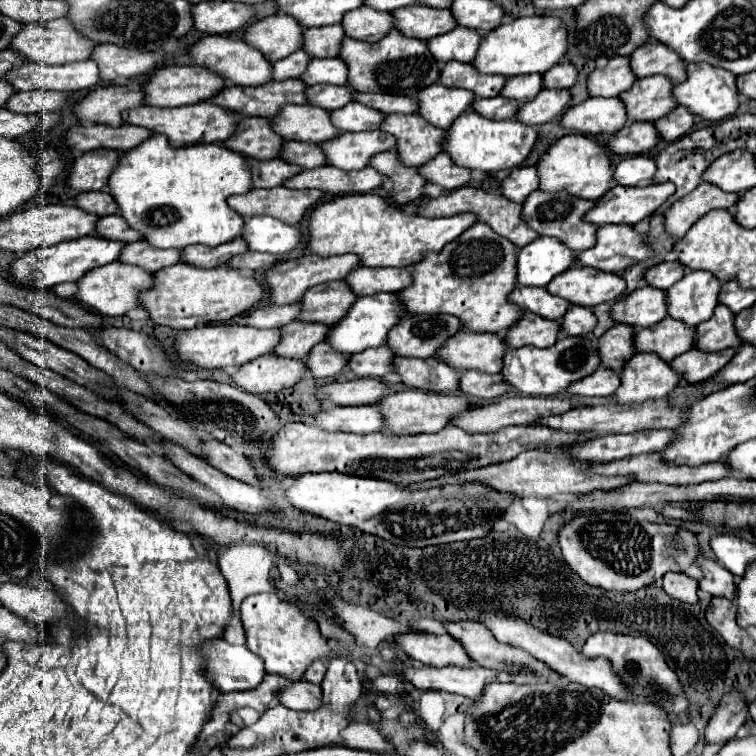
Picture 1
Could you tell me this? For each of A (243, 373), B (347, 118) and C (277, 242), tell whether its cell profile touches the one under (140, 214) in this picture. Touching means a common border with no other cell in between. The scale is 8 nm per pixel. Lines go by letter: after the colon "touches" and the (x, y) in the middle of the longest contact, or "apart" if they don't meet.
A: apart
B: apart
C: touches (242, 228)

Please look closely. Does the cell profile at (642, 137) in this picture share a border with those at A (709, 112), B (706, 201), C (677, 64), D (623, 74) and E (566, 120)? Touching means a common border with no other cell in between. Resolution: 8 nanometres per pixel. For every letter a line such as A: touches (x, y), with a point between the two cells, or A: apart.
A: apart
B: apart
C: apart
D: apart
E: touches (617, 131)

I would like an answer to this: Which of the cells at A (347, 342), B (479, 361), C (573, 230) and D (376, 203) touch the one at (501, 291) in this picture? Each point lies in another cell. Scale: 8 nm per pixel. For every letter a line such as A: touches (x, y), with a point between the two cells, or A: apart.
A: touches (400, 303)
B: touches (482, 331)
C: apart
D: touches (445, 245)

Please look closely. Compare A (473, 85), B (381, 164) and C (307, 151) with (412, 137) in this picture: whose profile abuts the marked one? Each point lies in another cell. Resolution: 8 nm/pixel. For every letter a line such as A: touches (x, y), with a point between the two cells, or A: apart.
A: apart
B: touches (401, 160)
C: apart

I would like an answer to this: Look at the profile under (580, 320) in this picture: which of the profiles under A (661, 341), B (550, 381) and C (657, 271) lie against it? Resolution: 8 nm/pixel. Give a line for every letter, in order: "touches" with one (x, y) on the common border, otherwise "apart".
A: apart
B: touches (575, 335)
C: apart

